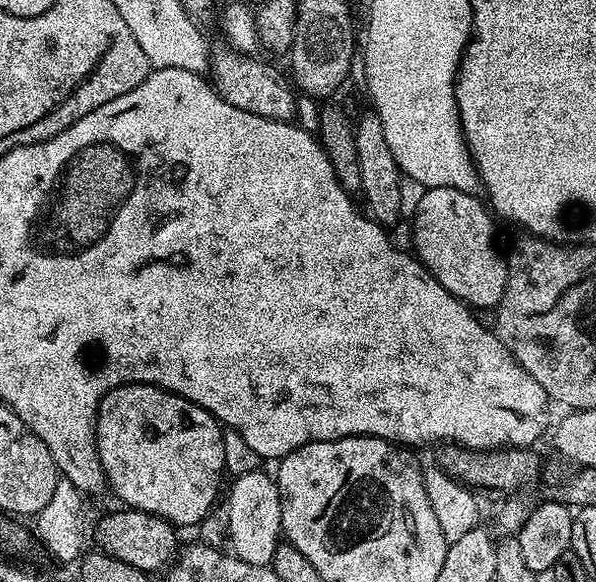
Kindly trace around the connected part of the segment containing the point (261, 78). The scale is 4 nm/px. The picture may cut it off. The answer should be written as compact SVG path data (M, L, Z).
M227 52L227 53L228 54L220 54L217 56L217 58L215 55L215 57L213 57L210 62L210 78L211 81L214 83L214 89L216 93L219 94L221 98L225 98L227 102L229 102L230 104L234 104L235 106L237 106L238 108L242 108L246 112L254 112L255 114L260 114L263 116L263 118L274 118L278 122L292 122L296 112L297 95L294 93L293 87L289 85L287 81L285 81L286 83L284 83L283 80L280 79L279 72L276 71L274 67L267 66L266 63L259 62L258 59L252 58L256 56L249 56L247 53L244 52Z

